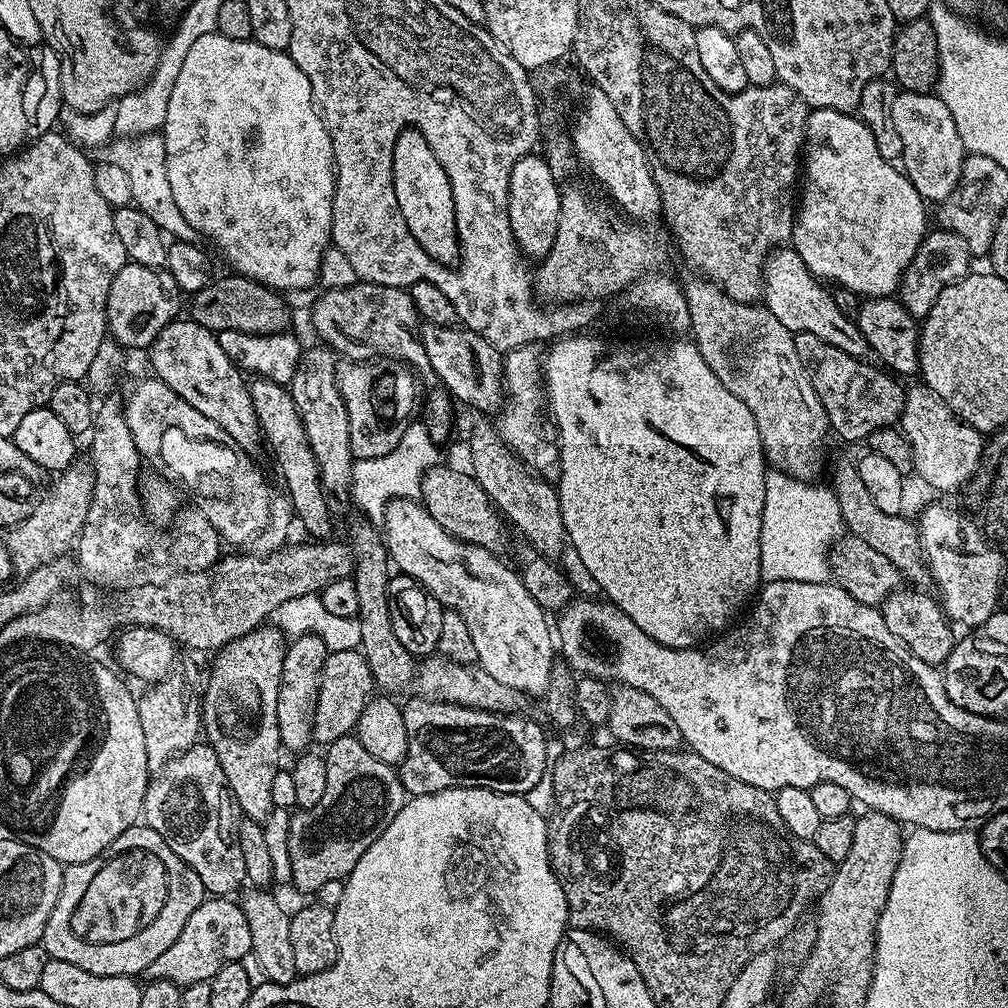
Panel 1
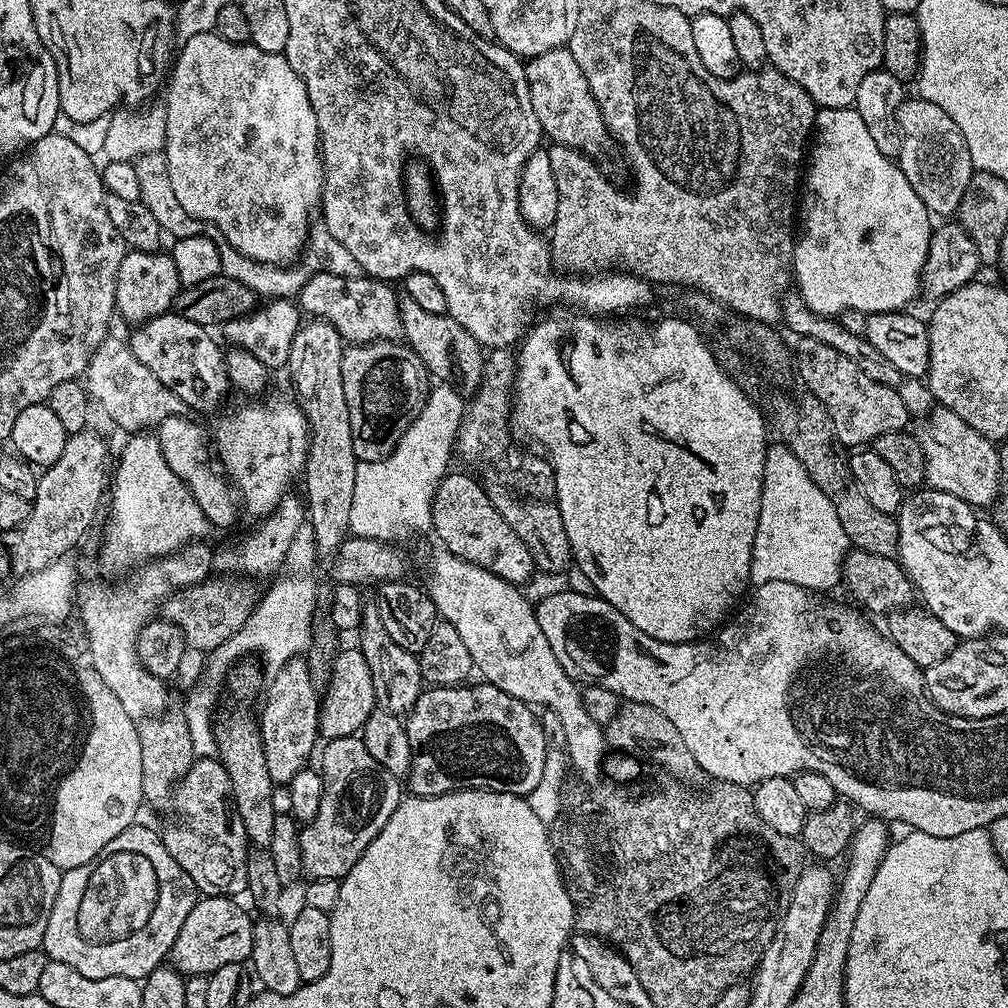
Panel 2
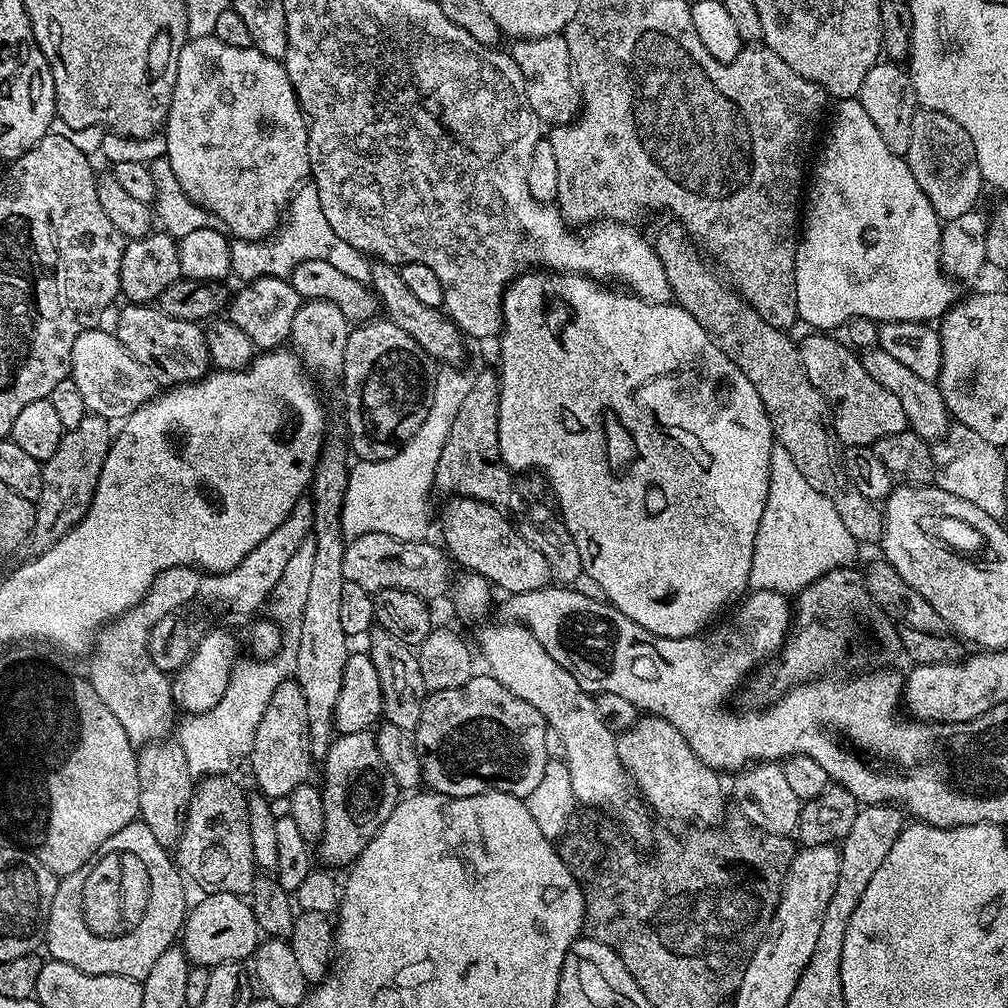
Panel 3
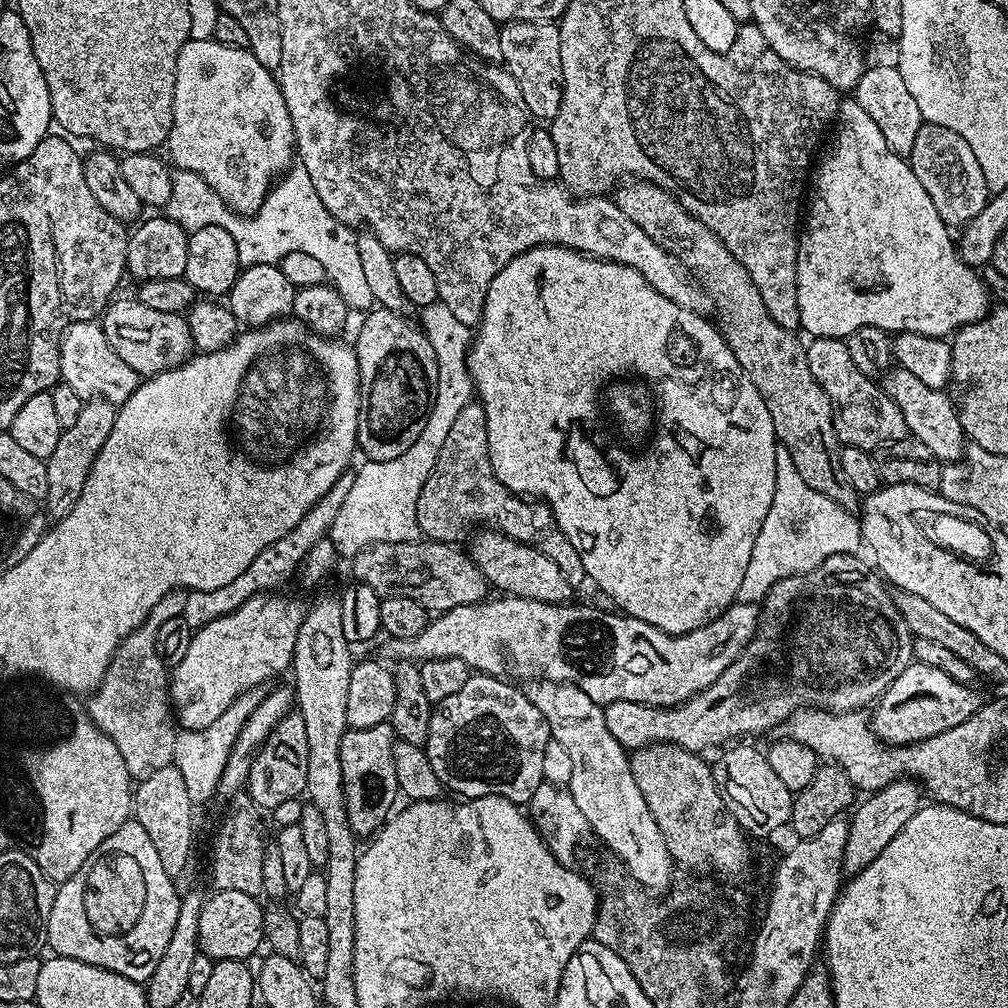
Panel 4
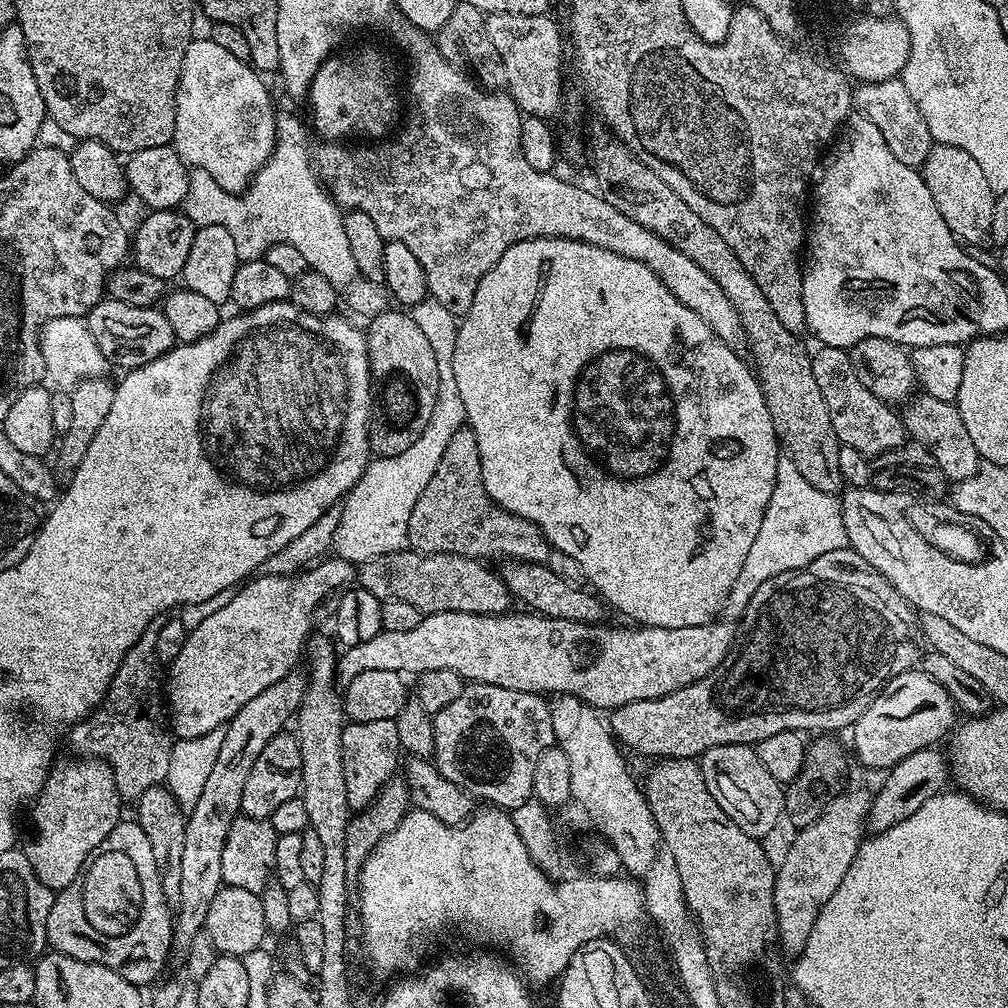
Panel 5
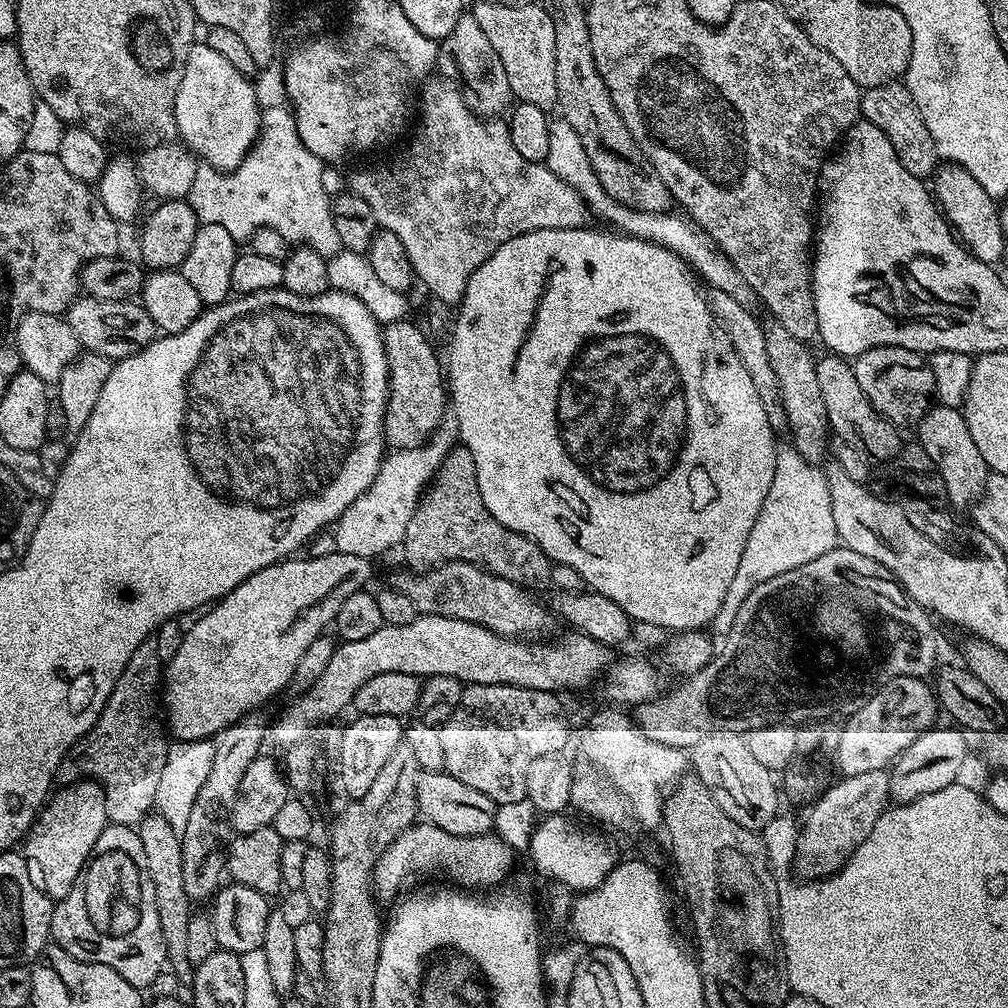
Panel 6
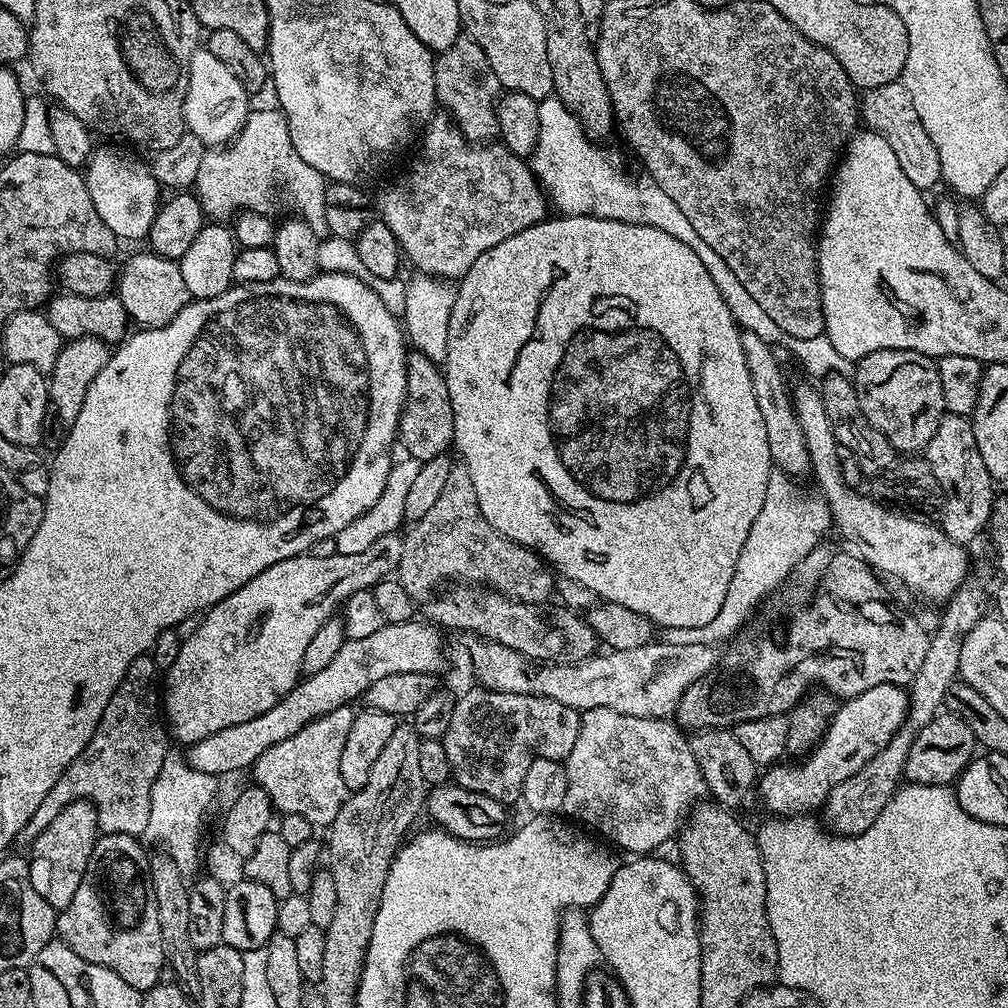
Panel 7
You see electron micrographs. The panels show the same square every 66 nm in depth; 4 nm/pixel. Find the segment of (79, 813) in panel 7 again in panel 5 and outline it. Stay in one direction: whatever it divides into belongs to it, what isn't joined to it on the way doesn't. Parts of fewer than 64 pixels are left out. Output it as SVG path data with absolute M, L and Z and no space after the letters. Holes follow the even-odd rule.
M100 758L87 759L68 760L65 764L57 763L53 767L46 778L44 789L31 805L32 824L26 825L25 828L23 825L22 828L22 851L34 866L38 882L53 890L70 886L70 882L74 882L74 878L80 876L86 858L90 858L90 854L99 846L102 838L106 838L106 834L110 834L110 830L114 830L114 826L122 819L122 797L116 788L116 776L112 767Z

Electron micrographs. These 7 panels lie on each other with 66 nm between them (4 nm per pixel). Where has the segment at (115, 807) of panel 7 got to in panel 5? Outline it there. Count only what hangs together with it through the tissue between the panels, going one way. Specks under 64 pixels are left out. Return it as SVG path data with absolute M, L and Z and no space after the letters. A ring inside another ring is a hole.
M156 616L150 626L130 646L110 682L104 702L87 721L88 748L93 757L103 758L116 776L116 788L125 801L135 802L146 790L163 785L170 770L174 737L166 719L162 699L162 665L156 657L158 630L165 617Z

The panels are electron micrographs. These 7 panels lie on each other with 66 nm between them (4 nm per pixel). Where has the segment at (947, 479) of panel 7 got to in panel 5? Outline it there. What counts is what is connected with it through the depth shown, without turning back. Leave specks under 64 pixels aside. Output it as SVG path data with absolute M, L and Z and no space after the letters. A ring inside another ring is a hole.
M920 394L903 405L902 419L905 433L915 443L926 446L930 454L934 454L934 462L942 466L949 481L968 480L981 468L980 455L978 450L974 450L974 442L970 439L970 434L962 422L962 414L958 414L955 403L942 402L933 396Z

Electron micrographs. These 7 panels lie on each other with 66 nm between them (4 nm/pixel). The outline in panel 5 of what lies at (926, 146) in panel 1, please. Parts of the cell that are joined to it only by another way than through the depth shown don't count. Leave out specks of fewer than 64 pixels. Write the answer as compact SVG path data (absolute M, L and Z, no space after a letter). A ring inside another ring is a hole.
M949 144L933 145L920 173L939 214L959 241L973 246L989 237L997 195L990 188L990 182L983 177L978 162L966 150Z

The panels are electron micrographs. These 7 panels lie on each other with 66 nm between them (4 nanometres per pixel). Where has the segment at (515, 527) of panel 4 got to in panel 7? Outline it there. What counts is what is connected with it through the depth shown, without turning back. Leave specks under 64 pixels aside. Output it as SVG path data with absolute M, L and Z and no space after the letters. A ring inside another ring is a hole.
M456 462L445 474L440 493L421 514L420 521L409 532L405 531L403 537L402 562L396 567L395 575L400 584L406 586L406 594L413 598L427 597L431 588L439 589L445 582L467 582L493 588L503 596L527 604L544 604L553 595L553 569L532 549L506 539L482 518L470 470L462 462Z

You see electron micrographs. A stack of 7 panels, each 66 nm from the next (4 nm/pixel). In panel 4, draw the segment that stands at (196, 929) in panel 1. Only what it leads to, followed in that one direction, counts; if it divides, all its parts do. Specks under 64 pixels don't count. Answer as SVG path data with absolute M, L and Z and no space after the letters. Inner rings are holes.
M242 890L213 891L205 899L202 914L198 918L198 938L200 952L213 962L217 960L247 961L265 943L264 914L260 908L260 900L250 894L242 894Z

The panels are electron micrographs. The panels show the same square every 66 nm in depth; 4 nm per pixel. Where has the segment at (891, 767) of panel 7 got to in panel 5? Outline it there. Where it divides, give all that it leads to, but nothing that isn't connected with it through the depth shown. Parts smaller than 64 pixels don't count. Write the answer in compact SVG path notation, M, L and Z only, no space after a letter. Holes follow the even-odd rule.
M845 790L826 806L826 810L810 826L799 829L784 856L784 861L776 868L776 885L774 886L774 906L776 907L775 935L780 936L779 947L785 953L799 954L806 946L806 938L810 938L810 930L814 930L814 922L818 918L820 908L828 901L830 894L842 886L842 878L846 878L846 870L854 862L860 852L860 846L866 839L866 821L872 806L872 796L864 792Z

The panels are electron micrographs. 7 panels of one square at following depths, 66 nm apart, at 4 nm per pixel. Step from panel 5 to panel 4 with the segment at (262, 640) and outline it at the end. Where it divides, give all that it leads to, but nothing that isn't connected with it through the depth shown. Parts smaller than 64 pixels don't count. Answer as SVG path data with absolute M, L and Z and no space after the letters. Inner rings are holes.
M282 594L252 596L232 613L193 631L186 658L182 658L182 662L178 662L170 672L170 703L174 709L175 723L181 729L193 732L210 726L210 722L215 722L220 715L226 714L226 710L242 693L259 689L272 682L267 680L274 679L279 672L289 671L294 642L298 642L298 626L302 626L306 608L290 597L280 595Z

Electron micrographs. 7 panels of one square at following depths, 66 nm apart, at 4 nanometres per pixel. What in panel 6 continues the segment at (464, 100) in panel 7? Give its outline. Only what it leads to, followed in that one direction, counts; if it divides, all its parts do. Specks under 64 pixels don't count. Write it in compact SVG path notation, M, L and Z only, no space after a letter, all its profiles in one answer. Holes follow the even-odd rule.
M471 14L460 16L450 34L439 41L436 68L443 79L459 85L467 97L469 108L481 118L495 117L504 107L507 109L508 100L513 99L506 70L502 70L502 60L498 58L494 46L490 46L490 38L486 38L482 26L478 26Z

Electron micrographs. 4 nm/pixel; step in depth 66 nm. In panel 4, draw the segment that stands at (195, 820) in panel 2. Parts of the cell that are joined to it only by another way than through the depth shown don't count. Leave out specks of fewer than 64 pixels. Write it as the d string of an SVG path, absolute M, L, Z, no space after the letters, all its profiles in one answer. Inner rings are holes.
M241 790L231 797L232 805L224 812L220 820L220 829L216 832L216 841L212 844L212 853L208 856L208 876L212 879L215 891L242 890L242 894L259 897L263 893L262 858L266 841L260 829L261 809L253 804L247 791Z

